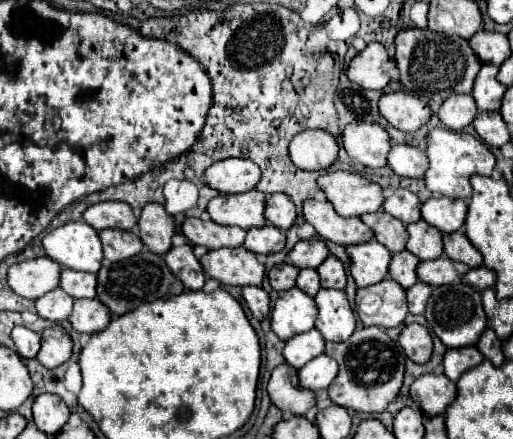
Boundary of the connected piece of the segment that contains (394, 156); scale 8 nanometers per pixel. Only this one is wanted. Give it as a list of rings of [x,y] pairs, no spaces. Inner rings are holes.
[[[396,144],[388,152],[388,168],[398,176],[422,178],[422,172],[426,172],[426,156],[422,156],[422,150],[416,146]]]

